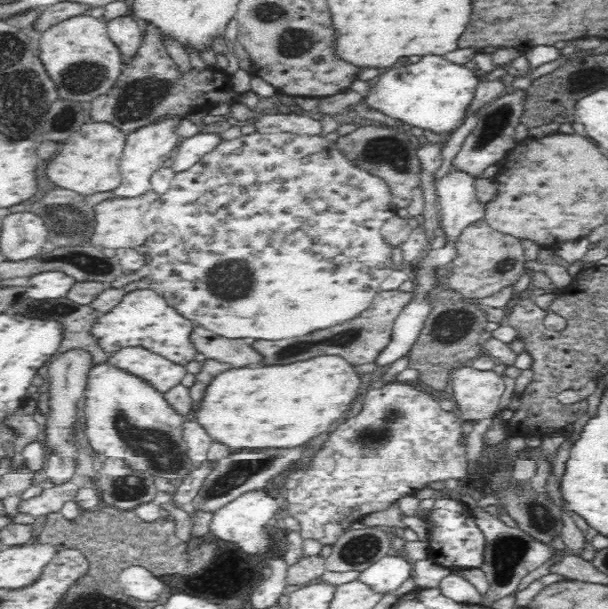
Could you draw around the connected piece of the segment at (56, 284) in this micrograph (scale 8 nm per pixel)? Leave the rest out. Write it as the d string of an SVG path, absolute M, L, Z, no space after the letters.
M46 272L34 275L26 280L26 292L24 296L32 300L46 301L49 298L66 297L69 288L72 288L74 280L62 272Z

